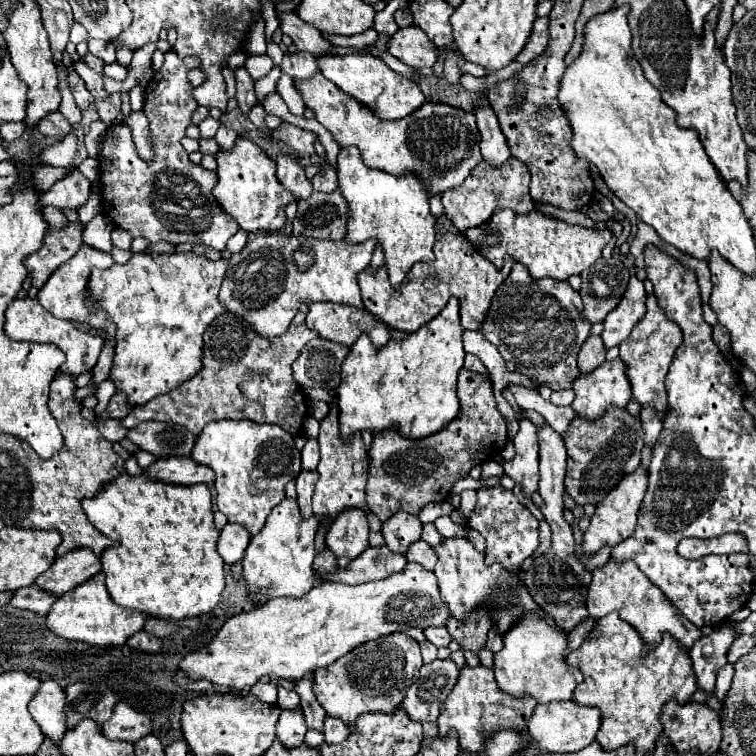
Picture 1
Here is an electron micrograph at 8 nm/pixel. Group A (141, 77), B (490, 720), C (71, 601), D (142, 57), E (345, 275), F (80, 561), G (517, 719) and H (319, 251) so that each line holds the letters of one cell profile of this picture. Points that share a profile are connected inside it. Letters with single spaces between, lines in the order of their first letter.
A D
B G
C
E H
F

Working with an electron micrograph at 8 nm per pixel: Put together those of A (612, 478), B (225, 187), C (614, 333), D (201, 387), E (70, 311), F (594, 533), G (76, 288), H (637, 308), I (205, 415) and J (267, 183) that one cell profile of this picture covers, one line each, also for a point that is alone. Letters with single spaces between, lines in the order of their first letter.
A
B J
C H
D I
E G
F

